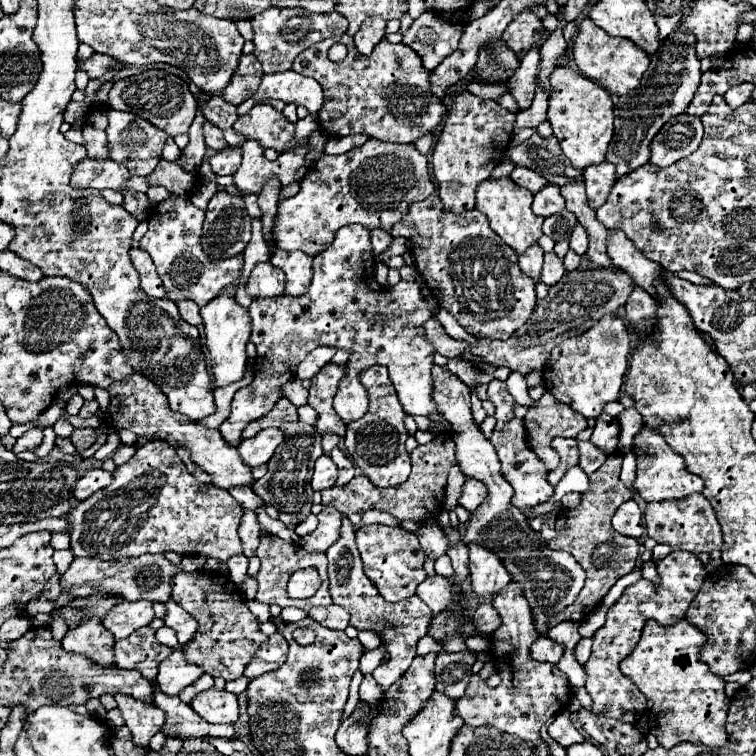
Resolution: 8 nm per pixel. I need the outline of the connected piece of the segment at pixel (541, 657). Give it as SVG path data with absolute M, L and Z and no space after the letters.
M538 638L532 646L530 646L530 654L532 654L532 658L534 660L538 660L538 662L552 662L552 664L556 664L558 660L560 660L560 656L564 654L564 648L560 646L560 644L556 644L554 640L550 640L550 638Z

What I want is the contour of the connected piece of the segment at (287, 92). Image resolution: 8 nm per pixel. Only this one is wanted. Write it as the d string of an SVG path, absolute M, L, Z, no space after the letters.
M294 70L264 76L254 98L278 98L284 102L294 102L296 106L306 106L310 114L318 112L324 104L324 92L320 84L312 78L300 76Z

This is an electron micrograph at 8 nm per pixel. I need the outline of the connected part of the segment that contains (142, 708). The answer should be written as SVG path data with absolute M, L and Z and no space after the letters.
M114 694L114 700L118 702L122 718L134 736L134 742L138 746L148 746L150 738L160 732L164 724L164 712L160 712L154 704L136 700L126 694Z

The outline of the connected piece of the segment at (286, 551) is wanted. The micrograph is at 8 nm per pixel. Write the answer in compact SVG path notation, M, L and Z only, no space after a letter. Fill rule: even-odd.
M260 536L260 546L256 550L256 556L260 558L260 572L256 574L256 580L258 580L258 592L256 592L256 600L258 602L266 602L266 604L278 604L282 608L286 606L296 606L296 608L302 608L302 610L310 610L312 606L330 606L332 604L332 598L330 598L330 592L328 592L328 574L326 574L326 554L324 552L306 552L302 548L302 556L298 556L298 548L294 544L288 544L284 542L282 538L276 538L276 536ZM298 568L318 568L318 574L320 574L320 580L322 580L322 588L318 588L318 592L312 596L312 598L306 598L306 600L292 600L286 592L286 584L288 584L288 578L292 572L296 572Z

